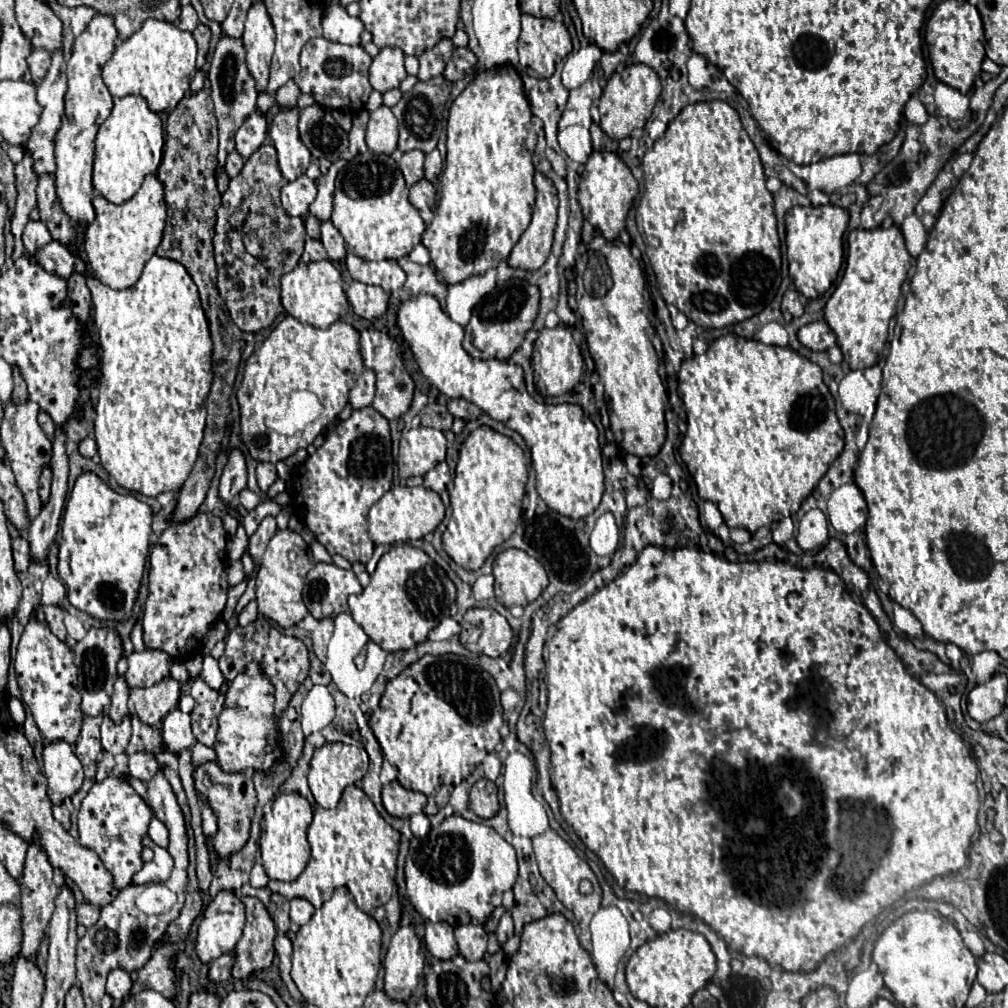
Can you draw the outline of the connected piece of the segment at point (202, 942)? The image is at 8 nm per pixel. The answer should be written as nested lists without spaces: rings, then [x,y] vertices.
[[[231,890],[219,894],[203,910],[195,950],[201,962],[211,962],[225,952],[231,952],[243,934],[245,908],[243,900]]]

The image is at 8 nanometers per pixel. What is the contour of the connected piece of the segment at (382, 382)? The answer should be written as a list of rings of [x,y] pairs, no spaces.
[[[369,328],[369,330],[361,332],[361,356],[363,356],[365,366],[373,368],[377,374],[377,392],[375,392],[375,400],[371,406],[387,420],[401,418],[409,410],[411,400],[413,400],[413,380],[405,372],[403,362],[397,356],[397,342],[393,338],[389,338],[387,334]]]

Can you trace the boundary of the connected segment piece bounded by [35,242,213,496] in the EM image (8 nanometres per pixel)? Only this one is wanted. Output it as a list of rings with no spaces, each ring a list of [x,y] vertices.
[[[49,242],[35,258],[47,272],[55,272],[65,280],[73,272],[83,274],[93,294],[93,322],[99,332],[99,346],[103,348],[99,402],[95,406],[95,434],[103,468],[119,486],[143,496],[179,490],[197,460],[205,428],[203,402],[213,380],[211,336],[195,282],[183,264],[161,256],[153,256],[145,264],[141,278],[127,290],[113,290],[101,284],[95,276],[87,274],[87,264],[59,242]]]

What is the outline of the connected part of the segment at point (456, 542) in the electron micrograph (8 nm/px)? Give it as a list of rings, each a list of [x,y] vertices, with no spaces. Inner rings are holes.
[[[489,426],[475,428],[459,450],[453,486],[448,487],[449,522],[443,533],[445,552],[465,570],[479,570],[485,558],[503,544],[522,516],[522,500],[527,484],[525,454],[509,436]]]

